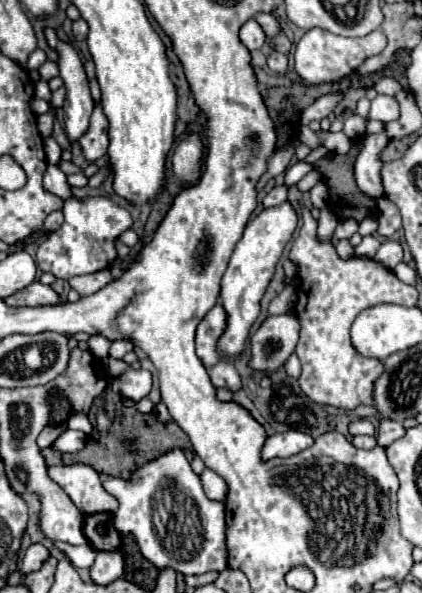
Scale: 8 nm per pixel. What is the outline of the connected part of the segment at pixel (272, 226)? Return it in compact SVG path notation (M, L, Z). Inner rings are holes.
M285 201L279 207L263 209L255 219L251 219L243 231L243 237L235 245L233 255L227 265L227 271L223 273L221 293L219 293L221 305L227 313L227 325L225 325L225 333L217 339L217 351L225 359L235 361L245 351L249 329L261 311L261 305L259 305L261 297L265 295L265 289L273 279L275 265L277 265L287 241L293 237L295 227L297 227L295 209L291 203Z

